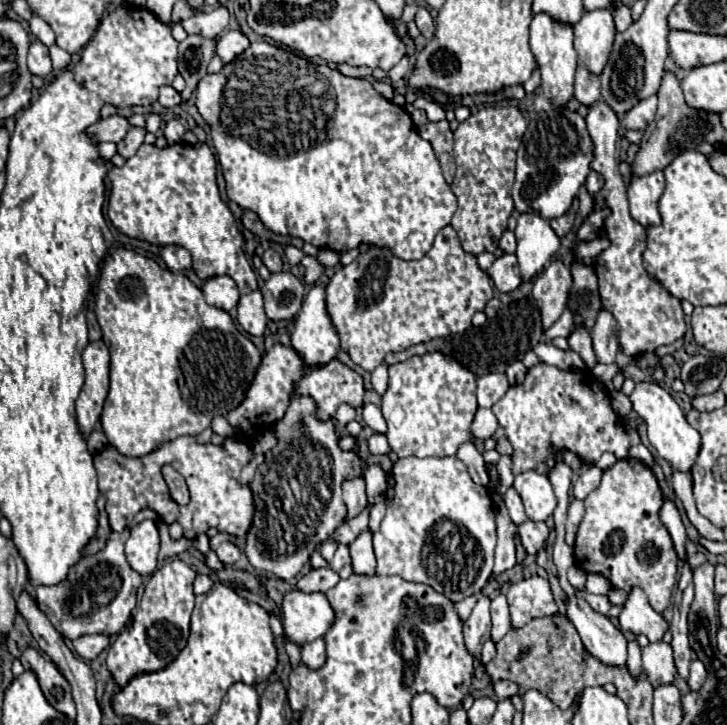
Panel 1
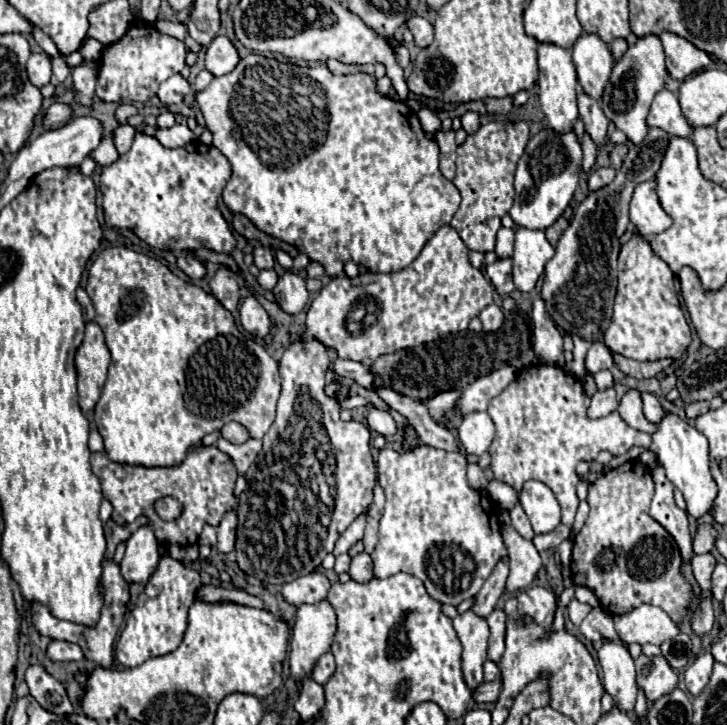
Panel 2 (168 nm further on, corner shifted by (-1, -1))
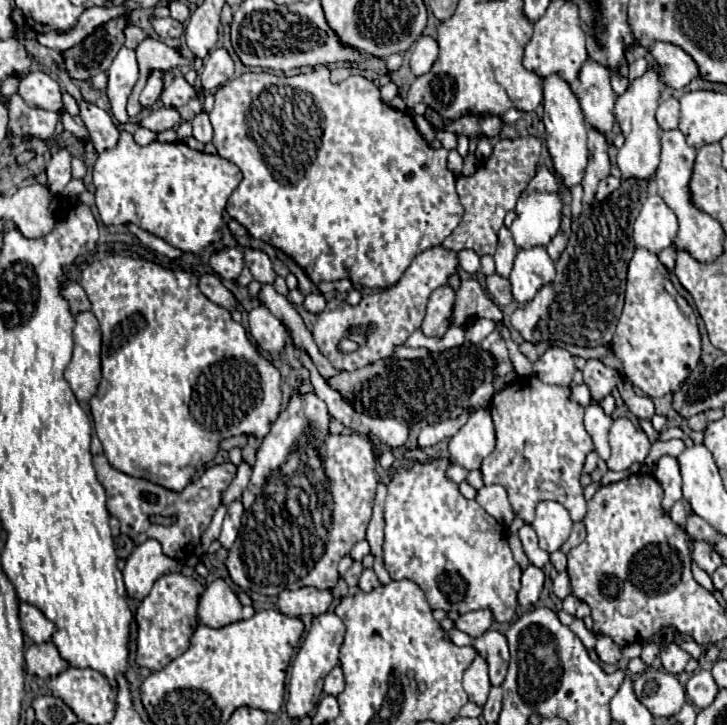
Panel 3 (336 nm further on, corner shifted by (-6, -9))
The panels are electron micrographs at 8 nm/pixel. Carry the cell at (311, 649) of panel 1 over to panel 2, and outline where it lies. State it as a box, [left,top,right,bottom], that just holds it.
[312,652,336,684]

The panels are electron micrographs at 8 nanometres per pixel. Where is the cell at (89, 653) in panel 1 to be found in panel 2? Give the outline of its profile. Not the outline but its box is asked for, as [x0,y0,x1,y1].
[46,640,84,662]

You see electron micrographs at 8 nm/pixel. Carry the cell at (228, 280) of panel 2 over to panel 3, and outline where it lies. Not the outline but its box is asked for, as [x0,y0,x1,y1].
[209,248,245,280]

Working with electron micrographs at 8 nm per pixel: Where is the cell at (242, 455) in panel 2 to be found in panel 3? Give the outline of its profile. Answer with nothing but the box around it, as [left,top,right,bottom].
[221,462,251,504]

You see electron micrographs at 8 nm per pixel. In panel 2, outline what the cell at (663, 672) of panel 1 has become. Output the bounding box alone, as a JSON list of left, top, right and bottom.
[636,654,678,702]

